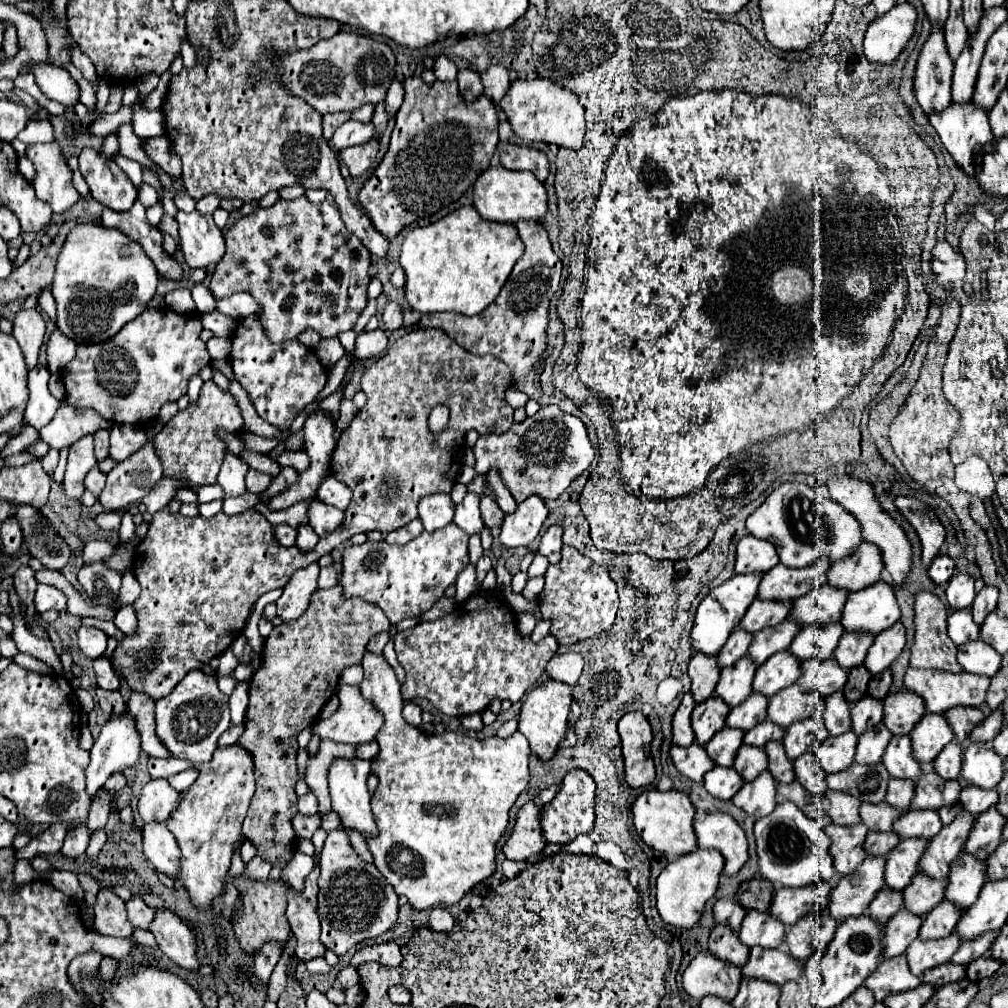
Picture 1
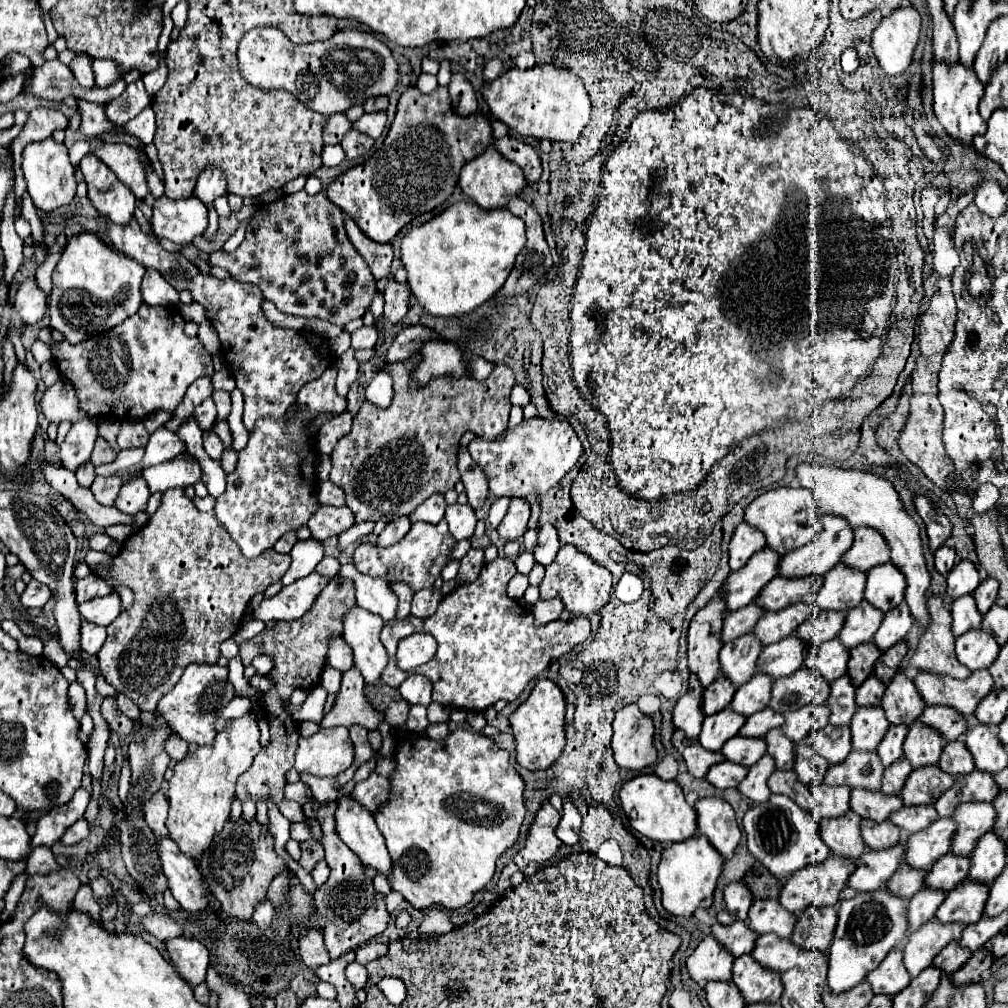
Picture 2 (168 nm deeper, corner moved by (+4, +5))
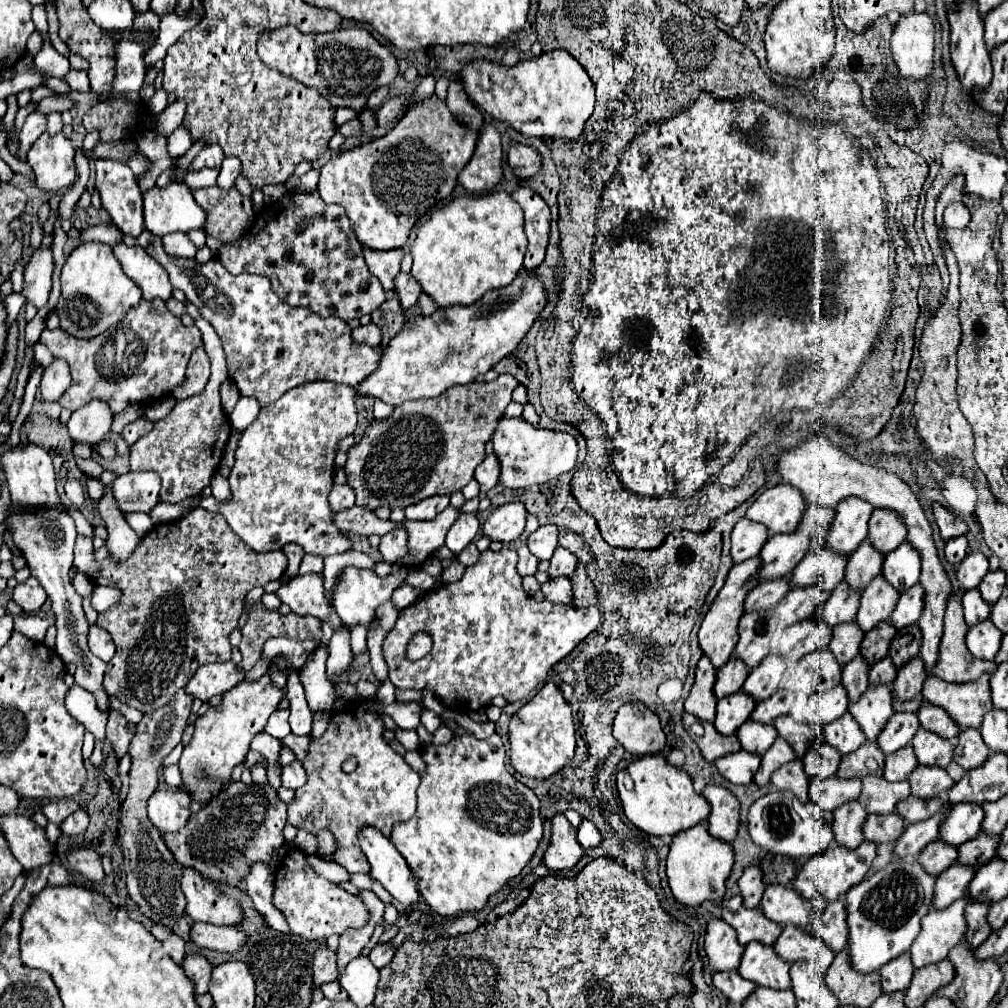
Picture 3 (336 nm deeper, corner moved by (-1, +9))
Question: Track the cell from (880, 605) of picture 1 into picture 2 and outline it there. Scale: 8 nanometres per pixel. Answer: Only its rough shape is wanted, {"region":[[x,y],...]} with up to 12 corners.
{"region":[[886,562],[868,572],[864,598],[882,612],[904,600],[904,574]]}

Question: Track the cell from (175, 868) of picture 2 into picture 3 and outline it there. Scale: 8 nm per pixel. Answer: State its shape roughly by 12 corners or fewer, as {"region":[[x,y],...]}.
{"region":[[183,868],[181,890],[195,922],[235,926],[235,898]]}

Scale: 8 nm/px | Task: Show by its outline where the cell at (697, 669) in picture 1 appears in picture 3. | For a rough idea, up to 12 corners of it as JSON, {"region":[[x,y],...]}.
{"region":[[759,558],[735,564],[701,622],[715,668],[733,654]]}

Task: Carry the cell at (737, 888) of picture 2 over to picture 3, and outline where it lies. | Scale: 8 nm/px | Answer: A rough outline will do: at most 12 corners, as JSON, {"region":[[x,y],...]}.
{"region":[[749,866],[739,878],[747,908],[757,908],[765,890],[761,870]]}

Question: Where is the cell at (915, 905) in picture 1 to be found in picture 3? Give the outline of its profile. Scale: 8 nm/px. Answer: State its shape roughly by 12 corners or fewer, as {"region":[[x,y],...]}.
{"region":[[977,834],[959,846],[957,864],[981,866],[995,856],[999,836]]}

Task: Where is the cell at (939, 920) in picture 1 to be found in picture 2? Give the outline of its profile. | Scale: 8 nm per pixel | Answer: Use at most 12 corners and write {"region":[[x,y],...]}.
{"region":[[964,880],[936,912],[940,922],[974,924],[990,886]]}

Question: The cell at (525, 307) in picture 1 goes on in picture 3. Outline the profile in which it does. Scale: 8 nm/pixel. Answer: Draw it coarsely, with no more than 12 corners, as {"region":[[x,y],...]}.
{"region":[[529,188],[513,198],[525,212],[529,238],[523,268],[539,268],[545,258],[551,212]]}

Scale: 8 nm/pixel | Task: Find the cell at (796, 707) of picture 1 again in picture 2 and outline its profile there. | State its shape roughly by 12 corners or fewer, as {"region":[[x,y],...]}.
{"region":[[810,664],[774,680],[768,706],[786,714],[826,704],[830,684]]}

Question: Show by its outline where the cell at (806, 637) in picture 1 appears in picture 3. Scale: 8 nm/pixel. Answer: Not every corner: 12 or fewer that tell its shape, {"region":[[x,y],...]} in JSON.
{"region":[[841,582],[815,614],[829,628],[853,622],[859,592]]}

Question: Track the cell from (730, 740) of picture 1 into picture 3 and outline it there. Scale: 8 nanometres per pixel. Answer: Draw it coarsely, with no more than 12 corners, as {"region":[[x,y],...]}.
{"region":[[743,692],[717,702],[715,730],[735,734],[755,708]]}

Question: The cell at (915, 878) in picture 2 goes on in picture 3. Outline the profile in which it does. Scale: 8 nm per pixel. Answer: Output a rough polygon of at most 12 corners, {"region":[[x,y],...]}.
{"region":[[939,840],[921,850],[917,862],[939,876],[955,860],[957,848]]}

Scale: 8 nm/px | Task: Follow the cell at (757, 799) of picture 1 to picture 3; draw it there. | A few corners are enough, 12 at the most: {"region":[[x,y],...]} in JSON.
{"region":[[783,738],[761,758],[753,782],[767,786],[781,764],[795,760],[793,748]]}

